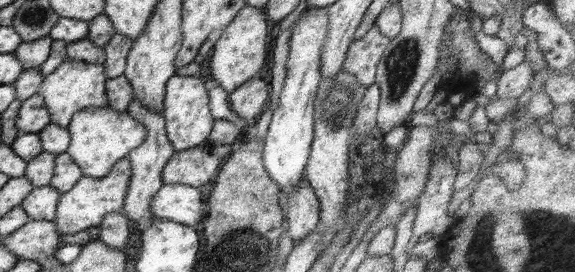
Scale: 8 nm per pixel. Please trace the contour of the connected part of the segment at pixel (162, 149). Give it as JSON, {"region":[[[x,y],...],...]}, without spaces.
{"region":[[[136,97],[131,100],[126,111],[147,128],[147,135],[139,147],[134,148],[127,154],[130,161],[131,175],[124,195],[123,208],[130,220],[136,222],[141,218],[152,220],[155,216],[151,213],[151,200],[162,188],[163,168],[175,153],[175,150],[173,144],[168,140],[165,116],[160,111],[147,109],[147,106],[144,106]]]}

